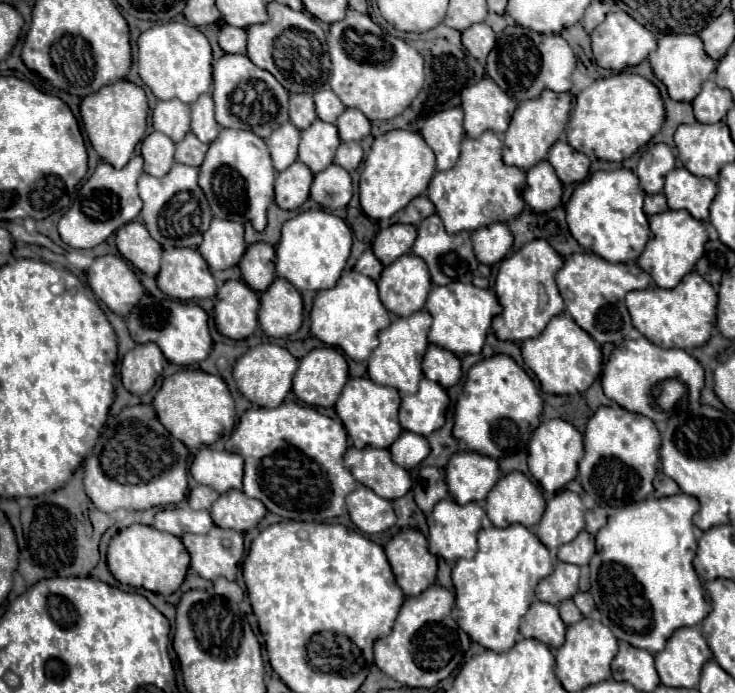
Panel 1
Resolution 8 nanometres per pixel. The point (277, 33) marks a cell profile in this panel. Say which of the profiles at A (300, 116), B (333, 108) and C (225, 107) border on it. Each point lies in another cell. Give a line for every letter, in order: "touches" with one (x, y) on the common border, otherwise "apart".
A: touches (302, 93)
B: touches (319, 89)
C: touches (267, 71)

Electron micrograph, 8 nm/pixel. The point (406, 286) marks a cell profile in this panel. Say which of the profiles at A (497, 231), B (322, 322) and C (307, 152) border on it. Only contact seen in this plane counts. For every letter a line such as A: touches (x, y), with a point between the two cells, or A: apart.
A: apart
B: touches (381, 300)
C: apart

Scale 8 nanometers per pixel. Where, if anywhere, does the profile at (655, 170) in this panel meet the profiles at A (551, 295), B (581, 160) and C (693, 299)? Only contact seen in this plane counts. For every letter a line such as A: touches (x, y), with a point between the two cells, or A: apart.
A: apart
B: apart
C: apart

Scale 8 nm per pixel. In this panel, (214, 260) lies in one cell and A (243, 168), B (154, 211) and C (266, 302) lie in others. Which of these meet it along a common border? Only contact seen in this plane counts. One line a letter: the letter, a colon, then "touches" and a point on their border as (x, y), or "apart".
A: touches (228, 219)
B: touches (205, 231)
C: apart

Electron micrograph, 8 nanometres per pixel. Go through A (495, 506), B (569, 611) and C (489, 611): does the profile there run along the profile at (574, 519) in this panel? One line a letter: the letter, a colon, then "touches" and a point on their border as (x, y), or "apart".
A: touches (541, 516)
B: apart
C: touches (541, 540)

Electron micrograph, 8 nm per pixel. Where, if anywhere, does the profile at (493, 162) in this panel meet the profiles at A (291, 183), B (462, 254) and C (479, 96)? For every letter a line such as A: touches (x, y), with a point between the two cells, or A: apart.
A: apart
B: touches (445, 228)
C: touches (482, 133)

